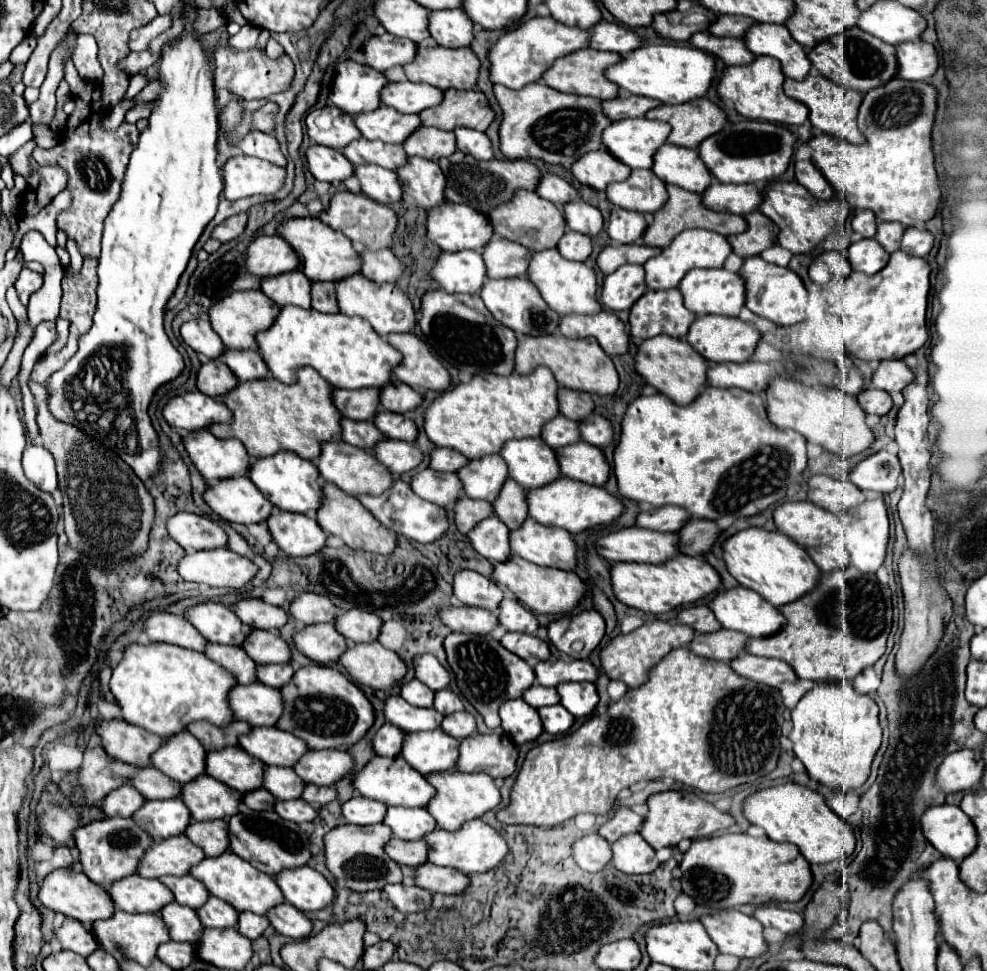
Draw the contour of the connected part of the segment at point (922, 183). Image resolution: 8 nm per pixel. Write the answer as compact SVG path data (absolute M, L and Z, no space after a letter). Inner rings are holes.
M902 78L890 80L882 88L874 88L864 94L864 100L858 110L858 128L864 134L866 142L860 146L848 144L846 140L834 138L830 134L814 134L808 142L812 148L812 162L832 184L836 196L846 200L852 210L872 210L878 222L900 222L906 228L916 226L918 222L928 222L938 208L940 186L934 170L932 154L932 124L936 112L936 90L928 82L910 82Z

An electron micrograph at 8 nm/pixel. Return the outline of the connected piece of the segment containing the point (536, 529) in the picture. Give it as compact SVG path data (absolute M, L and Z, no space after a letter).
M532 518L510 532L510 548L520 558L538 566L552 566L560 570L576 568L576 544L572 534L562 528L542 526Z

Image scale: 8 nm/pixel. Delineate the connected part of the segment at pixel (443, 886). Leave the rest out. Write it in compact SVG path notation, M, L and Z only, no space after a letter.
M424 862L416 866L414 884L430 892L460 894L468 886L468 876L454 868L444 868L444 866L434 866L430 862Z

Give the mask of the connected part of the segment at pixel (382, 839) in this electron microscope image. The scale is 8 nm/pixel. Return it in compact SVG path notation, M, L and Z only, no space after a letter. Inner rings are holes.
M384 824L372 826L336 826L324 836L324 858L326 868L338 880L338 886L350 888L354 892L382 890L382 886L392 882L402 882L400 866L384 854L384 844L392 838L390 828Z

